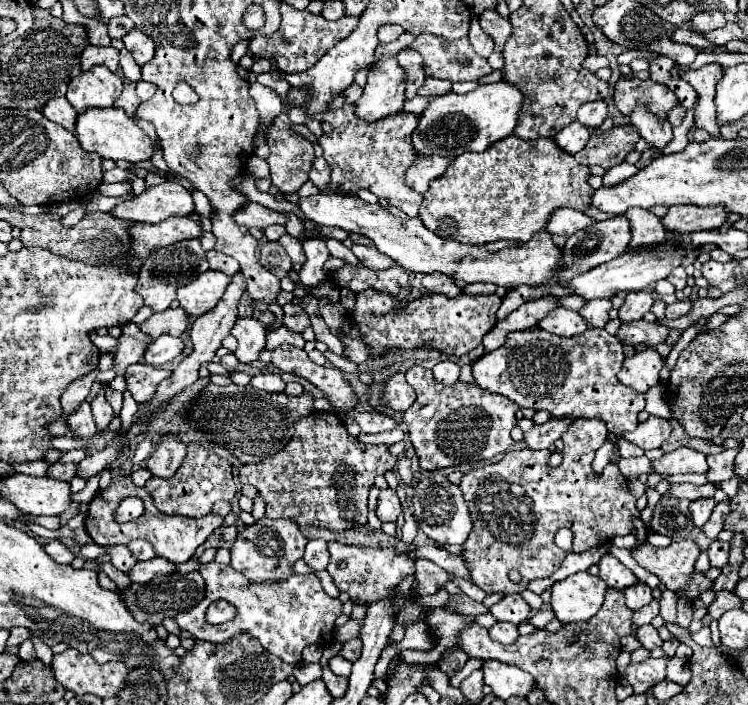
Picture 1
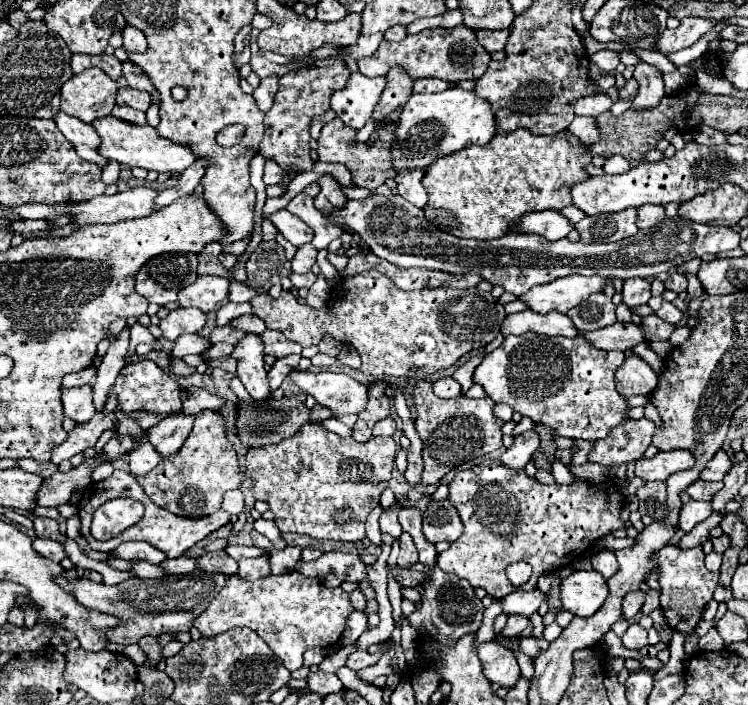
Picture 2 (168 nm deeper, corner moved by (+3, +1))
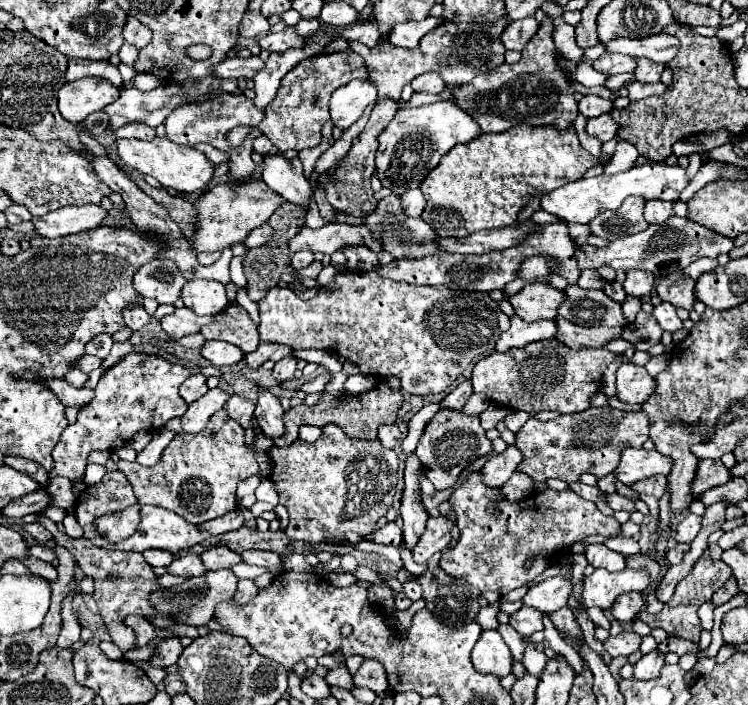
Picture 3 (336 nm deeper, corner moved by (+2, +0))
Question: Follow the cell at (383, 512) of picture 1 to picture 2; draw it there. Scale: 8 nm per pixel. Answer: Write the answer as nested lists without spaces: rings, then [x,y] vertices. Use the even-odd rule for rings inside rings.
[[[384,512],[384,514],[380,516],[380,530],[386,532],[386,534],[390,534],[392,538],[398,538],[398,536],[402,534],[402,528],[400,528],[400,524],[398,524],[396,512]]]

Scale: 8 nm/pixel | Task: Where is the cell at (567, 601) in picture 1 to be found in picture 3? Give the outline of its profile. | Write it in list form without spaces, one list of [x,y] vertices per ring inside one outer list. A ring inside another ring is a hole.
[[[595,569],[583,579],[581,603],[583,607],[609,609],[621,593],[643,591],[649,587],[649,573],[643,569],[623,569],[619,573],[609,573],[605,569]]]

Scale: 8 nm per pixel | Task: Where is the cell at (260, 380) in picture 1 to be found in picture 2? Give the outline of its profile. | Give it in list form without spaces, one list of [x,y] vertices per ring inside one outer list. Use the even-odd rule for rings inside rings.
[[[290,354],[290,356],[280,358],[280,360],[274,362],[274,366],[268,372],[268,382],[270,382],[272,390],[280,388],[280,384],[288,376],[288,372],[292,372],[292,368],[298,368],[298,362],[300,362],[301,358],[300,354]]]

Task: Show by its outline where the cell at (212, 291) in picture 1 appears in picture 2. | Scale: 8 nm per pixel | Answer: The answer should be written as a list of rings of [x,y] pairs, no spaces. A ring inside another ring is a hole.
[[[198,276],[196,282],[192,282],[190,286],[180,290],[178,302],[184,308],[194,306],[194,308],[200,308],[202,312],[208,314],[208,312],[216,310],[226,300],[228,286],[230,286],[228,278]]]

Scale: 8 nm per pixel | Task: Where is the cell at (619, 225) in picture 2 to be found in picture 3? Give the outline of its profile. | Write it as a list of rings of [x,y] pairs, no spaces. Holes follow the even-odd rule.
[[[629,197],[625,199],[625,205],[621,205],[621,209],[609,213],[599,213],[591,223],[591,233],[607,239],[607,241],[615,241],[621,239],[625,235],[635,235],[639,231],[645,231],[649,227],[649,223],[643,221],[643,205],[645,201],[641,201],[641,197]]]

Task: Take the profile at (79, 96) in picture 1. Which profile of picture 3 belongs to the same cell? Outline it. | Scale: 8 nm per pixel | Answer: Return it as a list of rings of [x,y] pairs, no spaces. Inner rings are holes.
[[[83,77],[69,81],[59,89],[59,111],[67,121],[79,123],[93,111],[117,101],[117,97],[119,87],[111,85],[109,81],[99,77]]]

